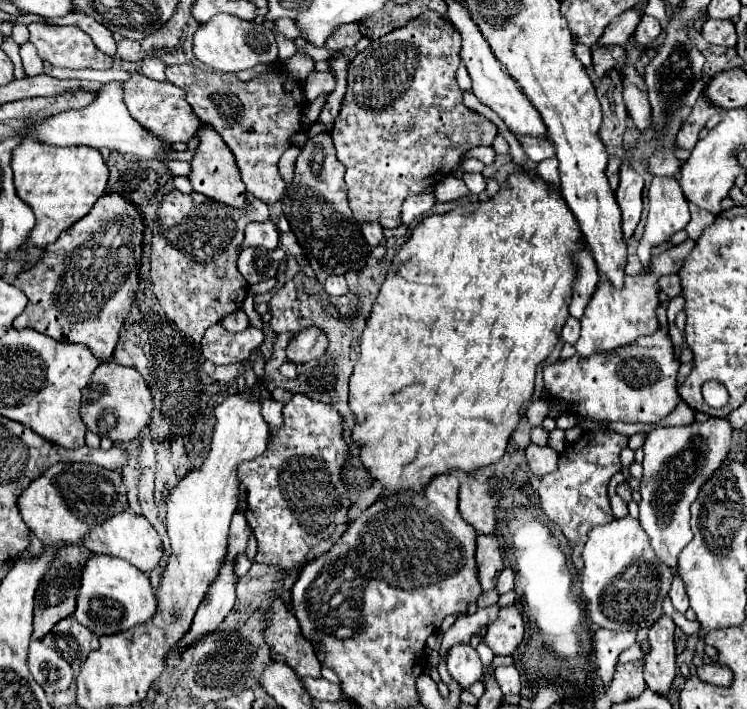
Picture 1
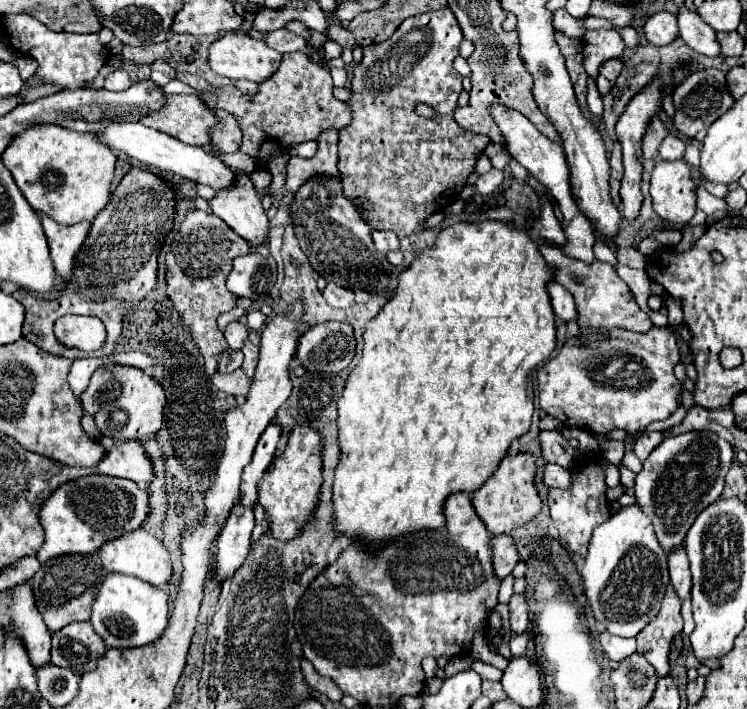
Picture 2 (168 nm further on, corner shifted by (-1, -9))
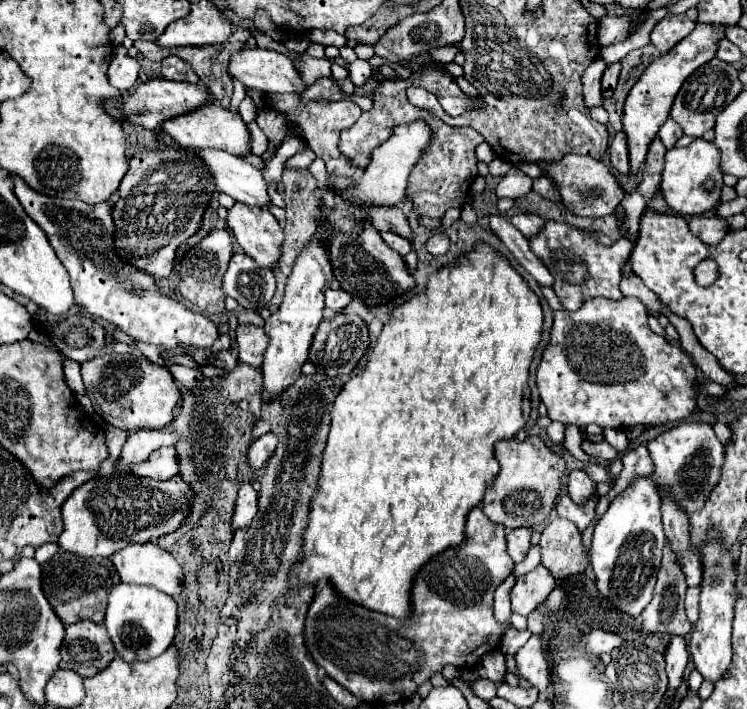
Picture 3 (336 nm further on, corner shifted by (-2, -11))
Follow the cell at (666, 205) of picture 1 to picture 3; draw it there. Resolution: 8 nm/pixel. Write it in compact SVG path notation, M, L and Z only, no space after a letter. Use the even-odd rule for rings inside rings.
M696 138L686 148L672 148L666 152L660 194L676 214L698 216L706 210L712 210L720 198L722 186L722 172L718 172L718 148L714 148L712 142Z

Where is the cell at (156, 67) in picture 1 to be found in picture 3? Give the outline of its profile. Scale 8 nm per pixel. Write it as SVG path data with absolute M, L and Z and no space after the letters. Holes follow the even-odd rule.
M168 56L162 60L162 78L166 80L176 80L176 82L190 82L190 84L198 84L198 76L192 72L192 68L176 58L176 56Z

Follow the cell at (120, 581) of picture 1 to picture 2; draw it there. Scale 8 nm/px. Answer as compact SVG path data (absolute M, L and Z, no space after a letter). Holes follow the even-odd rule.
M109 574L99 588L93 604L91 624L109 648L135 648L153 644L165 630L169 620L169 594L139 578L125 574Z

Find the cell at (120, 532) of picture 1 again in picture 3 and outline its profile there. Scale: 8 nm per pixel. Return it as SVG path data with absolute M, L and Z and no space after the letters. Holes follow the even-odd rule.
M128 544L114 552L110 560L122 582L154 586L172 598L178 598L182 590L180 564L158 544Z

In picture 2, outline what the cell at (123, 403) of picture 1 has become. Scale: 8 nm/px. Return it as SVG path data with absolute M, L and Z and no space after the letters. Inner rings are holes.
M99 366L91 376L89 388L83 392L83 410L95 418L103 436L111 436L115 440L145 440L147 436L157 434L163 424L165 406L167 398L163 386L141 368L133 366Z

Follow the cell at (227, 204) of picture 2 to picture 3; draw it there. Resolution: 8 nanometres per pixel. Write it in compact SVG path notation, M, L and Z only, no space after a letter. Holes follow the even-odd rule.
M236 202L228 210L226 224L244 252L262 268L274 268L278 264L284 232L266 208Z

